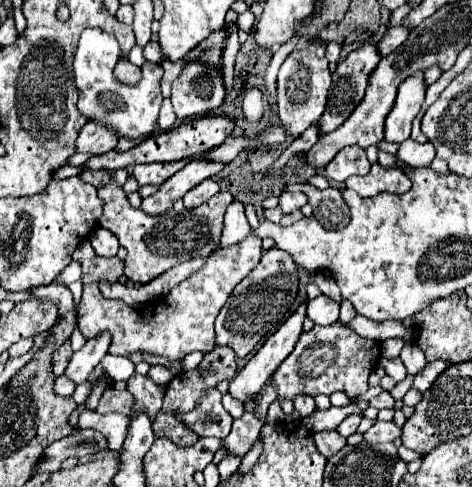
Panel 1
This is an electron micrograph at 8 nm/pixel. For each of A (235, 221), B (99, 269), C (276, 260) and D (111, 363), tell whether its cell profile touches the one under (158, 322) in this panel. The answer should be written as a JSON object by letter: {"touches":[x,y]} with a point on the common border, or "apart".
{"A":{"touches":[235,243]},"B":{"touches":[92,282]},"C":{"touches":[240,281]},"D":{"touches":[117,354]}}

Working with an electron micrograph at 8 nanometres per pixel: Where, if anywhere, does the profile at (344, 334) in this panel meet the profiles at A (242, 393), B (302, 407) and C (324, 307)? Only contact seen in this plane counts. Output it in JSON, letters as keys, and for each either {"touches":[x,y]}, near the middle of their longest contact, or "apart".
{"A":{"touches":[286,356]},"B":{"touches":[305,394]},"C":{"touches":[327,325]}}

